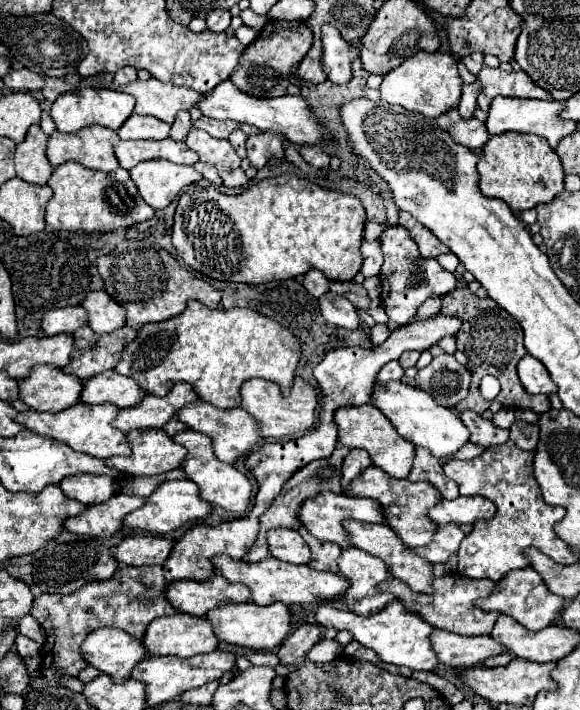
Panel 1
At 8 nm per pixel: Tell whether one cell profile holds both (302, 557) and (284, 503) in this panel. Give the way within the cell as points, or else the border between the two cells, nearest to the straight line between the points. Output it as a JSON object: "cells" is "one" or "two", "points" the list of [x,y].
{"cells":"two","points":[[271,556],[267,540],[267,536],[270,531],[281,528],[298,530]]}

